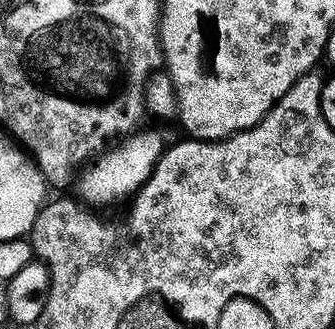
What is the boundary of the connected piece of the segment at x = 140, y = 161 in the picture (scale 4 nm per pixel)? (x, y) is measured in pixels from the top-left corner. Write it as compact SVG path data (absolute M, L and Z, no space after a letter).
M143 130L134 136L126 137L110 150L104 151L90 166L82 169L77 180L77 189L79 188L77 196L84 205L115 204L126 196L127 199L134 197L142 188L143 183L153 174L157 162L165 151L162 134L147 131Z

